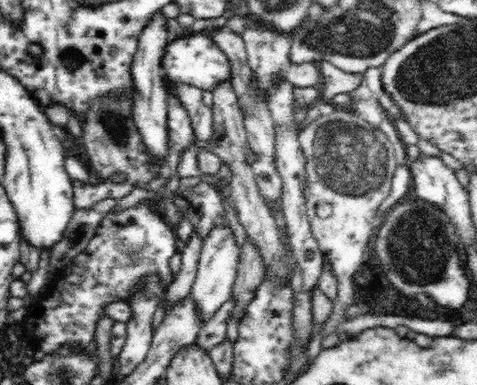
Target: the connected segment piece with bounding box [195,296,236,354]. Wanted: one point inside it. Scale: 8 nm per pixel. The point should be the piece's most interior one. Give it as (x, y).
(212, 333)

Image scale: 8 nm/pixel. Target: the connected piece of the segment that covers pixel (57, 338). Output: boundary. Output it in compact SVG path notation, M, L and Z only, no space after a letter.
M138 202L134 208L124 213L108 213L102 219L85 250L72 260L70 266L48 281L46 290L42 290L38 300L26 307L26 316L20 324L21 338L33 349L40 348L44 353L59 349L62 345L70 345L72 349L93 351L96 349L96 344L89 344L89 342L95 341L97 321L102 316L106 316L105 306L114 301L128 302L129 298L141 287L141 280L150 273L162 279L163 290L169 288L174 280L169 260L176 252L180 252L180 240L176 231L170 224L166 224L166 220L162 220L158 213L155 214L147 202Z

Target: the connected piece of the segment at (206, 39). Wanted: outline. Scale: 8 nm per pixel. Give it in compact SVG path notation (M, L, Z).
M204 32L192 33L184 38L176 38L164 46L160 65L166 70L166 78L170 85L176 83L191 84L204 91L213 91L216 85L231 80L230 61L225 52Z

